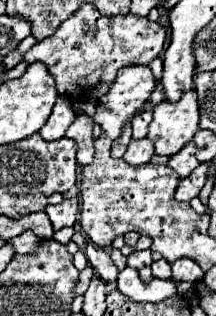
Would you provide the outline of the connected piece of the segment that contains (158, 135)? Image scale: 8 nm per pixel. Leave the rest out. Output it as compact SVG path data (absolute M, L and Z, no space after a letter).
M196 91L184 93L180 101L162 101L154 107L148 139L154 143L158 155L174 155L198 131L198 103Z

